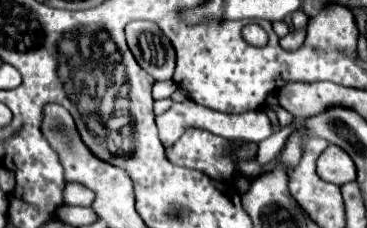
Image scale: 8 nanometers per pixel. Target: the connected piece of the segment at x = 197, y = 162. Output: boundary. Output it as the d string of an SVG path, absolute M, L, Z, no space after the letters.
M188 129L180 141L168 149L168 159L174 165L198 169L212 179L228 181L236 171L238 159L254 157L256 145L248 143L228 153L228 141L202 129Z

